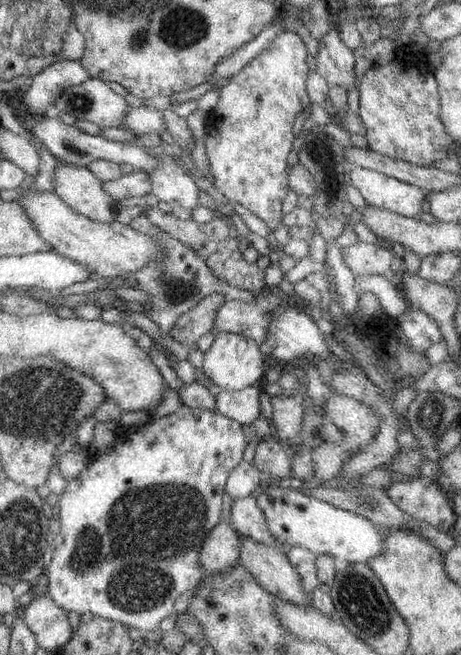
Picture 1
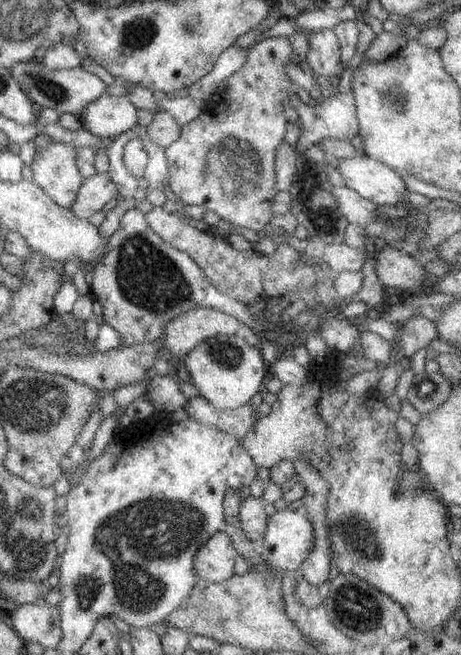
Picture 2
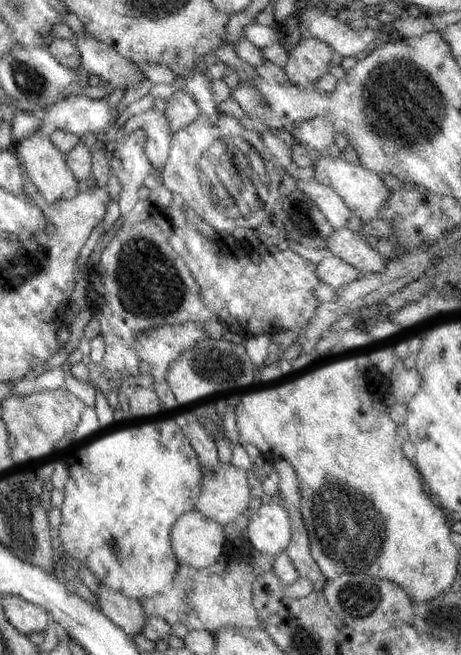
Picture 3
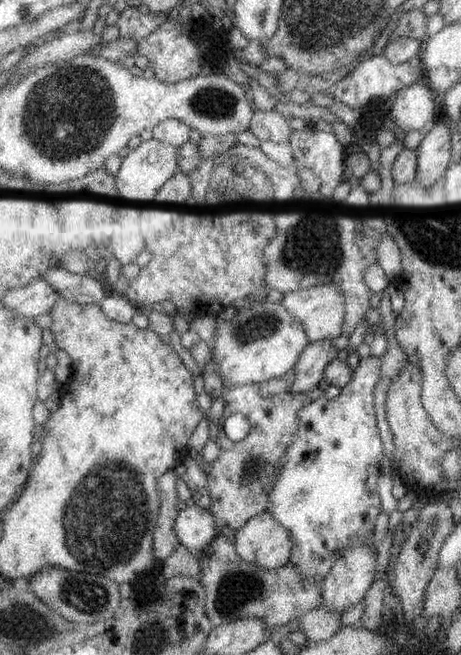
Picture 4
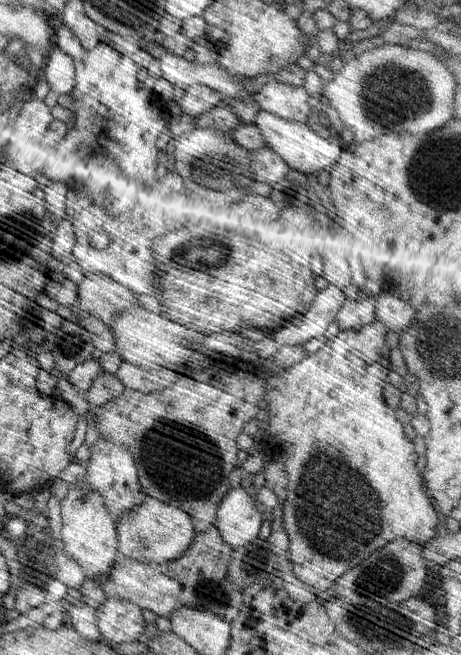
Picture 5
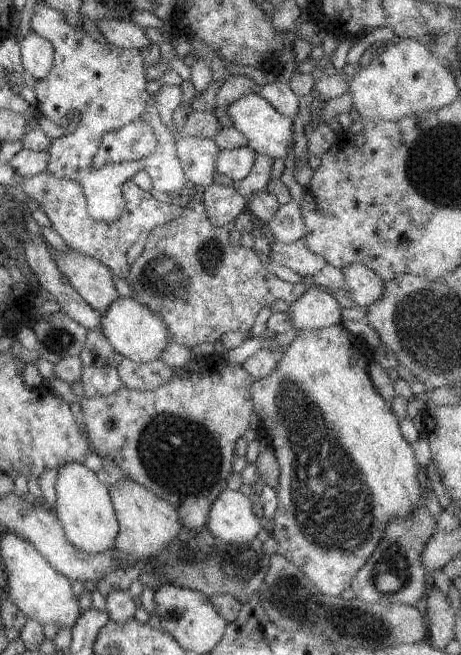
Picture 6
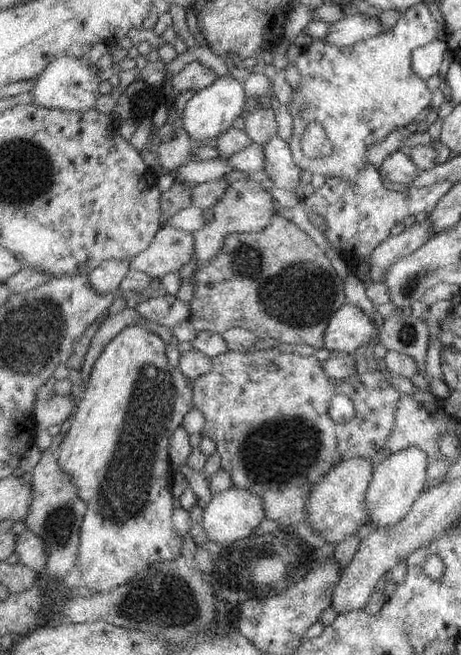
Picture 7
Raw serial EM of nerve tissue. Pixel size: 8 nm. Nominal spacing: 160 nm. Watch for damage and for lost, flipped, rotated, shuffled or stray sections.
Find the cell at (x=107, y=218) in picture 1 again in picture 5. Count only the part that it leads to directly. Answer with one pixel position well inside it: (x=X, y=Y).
(x=32, y=120)

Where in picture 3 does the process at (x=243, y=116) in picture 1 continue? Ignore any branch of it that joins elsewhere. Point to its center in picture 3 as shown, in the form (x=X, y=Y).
(x=220, y=169)

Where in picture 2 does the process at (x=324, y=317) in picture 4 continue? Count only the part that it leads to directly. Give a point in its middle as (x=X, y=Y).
(x=181, y=335)

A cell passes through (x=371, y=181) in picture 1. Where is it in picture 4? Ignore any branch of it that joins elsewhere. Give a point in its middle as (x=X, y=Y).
(x=139, y=177)

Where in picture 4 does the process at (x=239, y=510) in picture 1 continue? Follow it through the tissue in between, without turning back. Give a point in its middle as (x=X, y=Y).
(x=239, y=483)

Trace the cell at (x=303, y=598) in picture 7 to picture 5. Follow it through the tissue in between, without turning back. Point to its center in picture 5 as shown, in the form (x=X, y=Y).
(x=207, y=636)

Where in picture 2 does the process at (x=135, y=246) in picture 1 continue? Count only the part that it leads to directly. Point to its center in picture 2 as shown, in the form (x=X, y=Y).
(x=23, y=208)

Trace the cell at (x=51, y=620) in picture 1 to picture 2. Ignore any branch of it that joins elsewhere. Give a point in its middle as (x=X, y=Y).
(x=41, y=623)

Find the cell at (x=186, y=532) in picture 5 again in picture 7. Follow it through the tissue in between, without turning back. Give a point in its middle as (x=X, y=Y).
(x=337, y=509)

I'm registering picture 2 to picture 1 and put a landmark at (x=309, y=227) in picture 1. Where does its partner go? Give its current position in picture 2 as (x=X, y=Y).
(x=306, y=228)

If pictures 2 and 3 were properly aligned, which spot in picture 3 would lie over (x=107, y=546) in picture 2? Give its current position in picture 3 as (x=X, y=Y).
(x=104, y=534)

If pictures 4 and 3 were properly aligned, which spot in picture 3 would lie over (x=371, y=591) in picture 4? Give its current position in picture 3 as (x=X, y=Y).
(x=77, y=588)

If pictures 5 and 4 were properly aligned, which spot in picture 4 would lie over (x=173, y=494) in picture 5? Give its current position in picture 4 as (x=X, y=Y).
(x=277, y=489)

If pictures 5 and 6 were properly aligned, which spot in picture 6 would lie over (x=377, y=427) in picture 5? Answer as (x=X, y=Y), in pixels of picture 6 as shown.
(x=370, y=418)

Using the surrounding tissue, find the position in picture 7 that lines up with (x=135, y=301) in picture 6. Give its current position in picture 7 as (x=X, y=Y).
(x=330, y=305)

